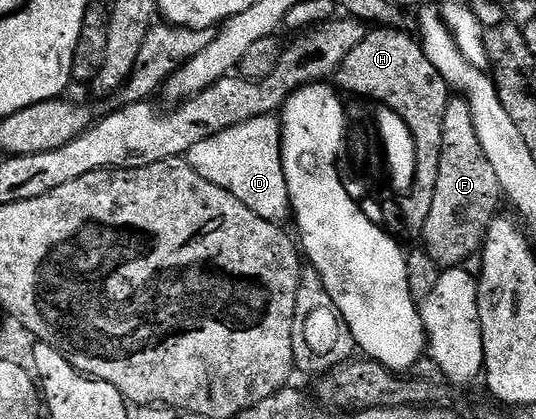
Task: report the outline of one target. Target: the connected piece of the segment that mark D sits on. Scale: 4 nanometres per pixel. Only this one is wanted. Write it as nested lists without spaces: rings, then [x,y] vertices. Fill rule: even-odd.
[[[276,115],[247,120],[195,144],[185,155],[190,166],[210,183],[225,188],[263,220],[282,225],[291,216],[291,198],[285,180],[282,123]]]

